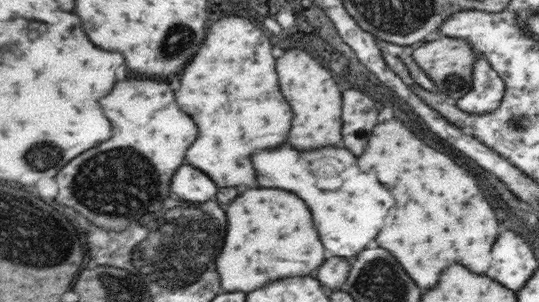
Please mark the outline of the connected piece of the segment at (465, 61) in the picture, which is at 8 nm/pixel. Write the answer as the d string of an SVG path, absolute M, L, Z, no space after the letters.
M438 37L436 41L428 41L424 45L420 45L418 49L414 49L412 59L416 61L416 65L430 77L430 81L438 87L440 93L444 93L446 99L450 101L458 101L460 97L464 97L470 89L472 89L472 71L474 71L474 61L476 61L476 53L472 51L472 47L462 41L462 39L452 39L452 37Z

